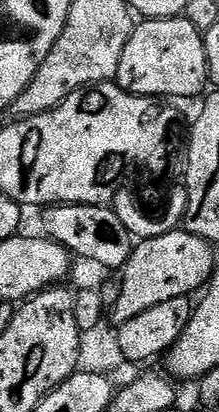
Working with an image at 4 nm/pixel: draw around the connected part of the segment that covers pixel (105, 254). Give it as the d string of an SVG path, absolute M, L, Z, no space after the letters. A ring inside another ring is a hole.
M51 205L44 212L46 237L60 243L75 258L95 261L106 269L121 270L132 255L136 238L106 205Z

